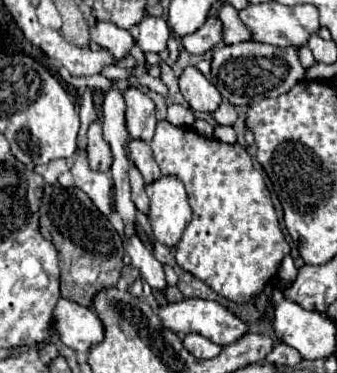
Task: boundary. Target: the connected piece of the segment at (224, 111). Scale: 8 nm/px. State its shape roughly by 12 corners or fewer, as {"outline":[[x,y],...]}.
{"outline":[[226,103],[210,113],[216,123],[234,123],[236,109]]}

